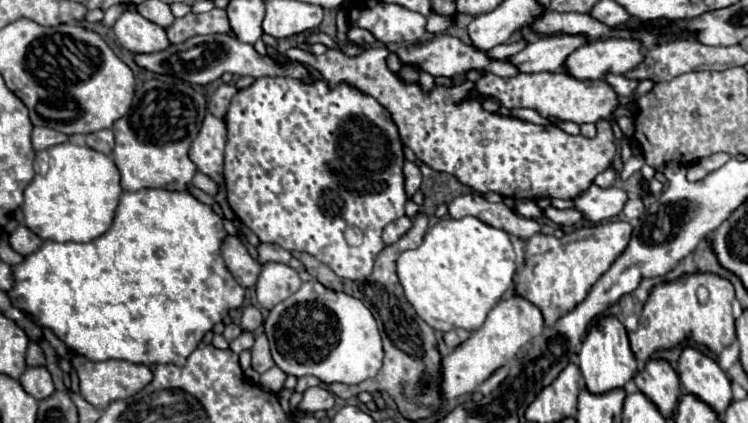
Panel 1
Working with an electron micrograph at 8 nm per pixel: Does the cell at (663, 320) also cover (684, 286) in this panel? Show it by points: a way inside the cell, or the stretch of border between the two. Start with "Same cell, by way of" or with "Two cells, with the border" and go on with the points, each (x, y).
Same cell, by way of (683, 310)

